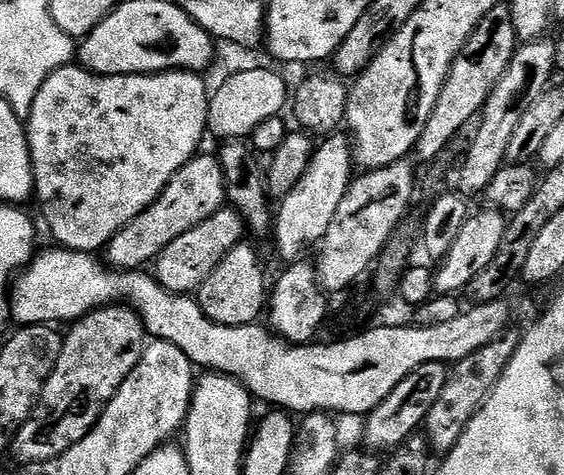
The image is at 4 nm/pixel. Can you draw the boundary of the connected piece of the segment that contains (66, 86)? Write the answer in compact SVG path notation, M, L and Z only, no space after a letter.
M67 65L56 69L40 85L40 93L36 93L29 119L25 120L26 136L33 161L35 198L41 202L42 213L49 231L59 242L61 248L71 251L82 251L90 254L103 250L110 239L120 229L140 216L158 199L180 168L199 154L202 138L207 138L208 109L210 108L211 92L206 91L206 83L201 74L193 71L159 71L156 75L98 75L87 71L81 65Z

